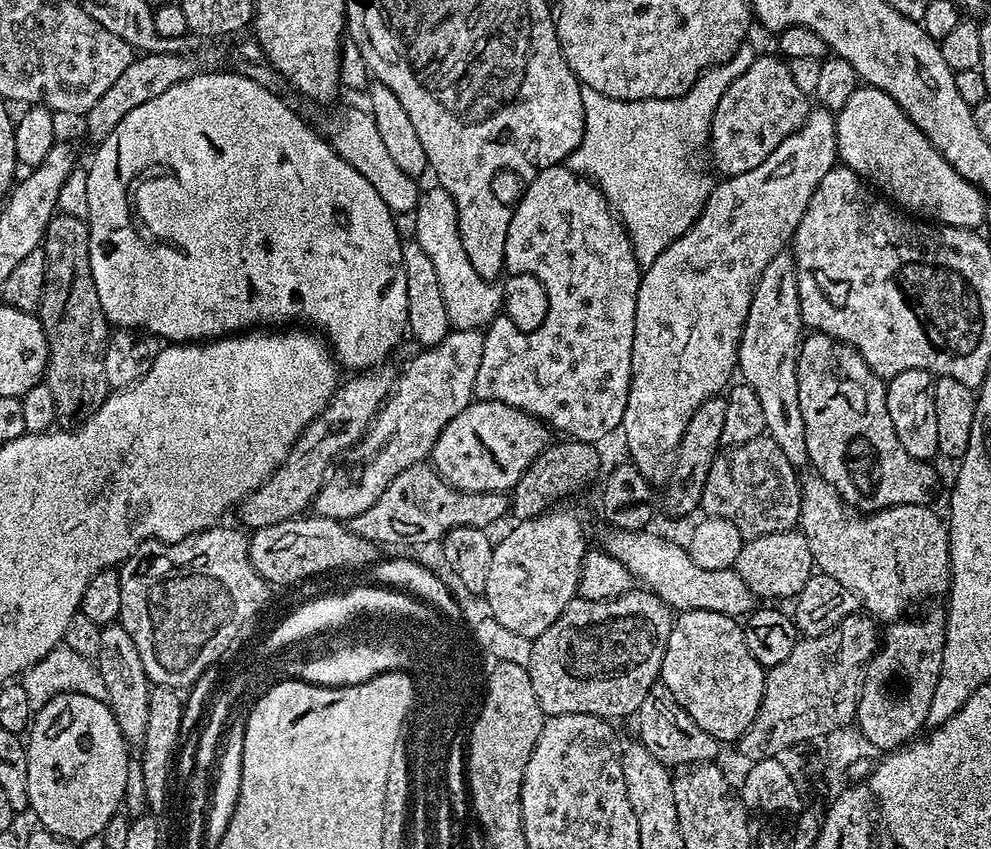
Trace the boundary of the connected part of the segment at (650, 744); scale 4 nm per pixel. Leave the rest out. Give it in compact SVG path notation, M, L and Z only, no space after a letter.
M660 682L649 690L646 698L642 698L642 706L636 711L634 723L636 723L637 730L640 731L639 743L644 744L646 750L650 750L650 754L654 754L654 758L658 758L658 762L668 765L669 769L672 770L680 770L685 766L695 766L715 761L717 759L715 756L719 754L720 748L722 748L721 741L715 740L713 736L706 734L706 730L702 730L702 726L694 723L684 713L684 707L670 695L667 688Z

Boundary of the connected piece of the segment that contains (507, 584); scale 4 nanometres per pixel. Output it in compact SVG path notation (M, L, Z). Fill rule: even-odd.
M549 510L532 520L519 521L512 526L516 528L510 529L501 540L495 541L482 599L488 603L490 616L514 634L529 638L541 636L558 618L558 614L566 610L568 603L577 599L578 578L584 553L589 551L590 544L584 541L584 528L574 513L556 511Z

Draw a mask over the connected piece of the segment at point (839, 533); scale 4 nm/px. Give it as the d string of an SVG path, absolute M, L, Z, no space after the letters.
M819 474L803 477L799 485L801 512L798 530L810 546L813 565L823 575L842 582L846 590L860 597L863 611L880 622L895 622L911 604L943 597L950 587L948 570L948 526L928 504L903 504L881 512L861 514L848 507L840 495Z

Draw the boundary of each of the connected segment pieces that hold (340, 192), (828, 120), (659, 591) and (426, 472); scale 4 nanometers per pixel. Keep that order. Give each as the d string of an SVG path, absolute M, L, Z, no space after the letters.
M213 70L210 72L200 72L194 78L186 82L178 82L178 86L170 86L166 94L158 94L158 98L150 98L150 102L142 102L142 106L137 106L135 110L130 110L114 130L95 149L96 157L92 160L92 165L87 165L87 201L89 202L88 237L90 238L90 270L94 274L94 286L98 286L98 302L102 302L102 310L106 314L109 325L116 328L131 328L133 330L143 330L153 336L159 336L164 342L207 342L222 336L239 334L245 330L256 330L261 326L288 326L291 320L301 320L301 325L311 326L317 333L322 334L323 339L330 345L330 351L336 358L336 363L341 369L348 370L371 370L381 367L384 360L400 344L400 339L406 336L408 327L408 303L406 302L406 270L402 266L402 235L396 229L397 217L382 202L382 198L346 162L341 156L332 149L332 145L320 135L319 131L307 119L303 120L290 105L284 100L279 100L268 88L263 88L256 80L251 80L248 76L235 76L232 72L220 72Z
M813 107L809 111L804 125L794 134L790 134L790 138L786 138L781 142L778 150L774 150L774 154L770 154L770 158L766 158L766 162L762 162L762 166L754 166L754 170L746 170L746 174L721 179L708 195L706 206L700 217L694 222L694 226L690 226L690 230L686 230L686 234L682 234L682 238L670 242L670 246L666 246L666 250L662 250L662 254L658 254L658 258L654 258L652 265L643 269L640 285L638 286L638 302L636 303L636 317L634 318L632 385L626 402L622 433L624 432L624 444L628 447L627 459L652 486L663 486L668 483L668 473L672 470L672 464L676 460L676 451L682 442L682 434L686 434L686 426L690 422L694 410L698 410L698 406L702 406L702 402L706 402L711 396L719 396L729 387L730 381L728 382L728 379L734 376L738 368L736 355L740 349L740 339L746 322L746 314L750 310L750 302L758 278L762 274L762 270L766 270L766 266L770 266L772 259L779 252L785 251L789 247L798 222L802 222L802 214L806 214L806 206L810 206L810 198L814 194L818 182L822 182L822 178L826 178L828 171L837 167L837 164L835 115L827 108Z
M612 528L605 534L602 548L614 558L618 558L618 562L622 562L622 566L626 566L626 570L633 578L637 581L642 580L645 589L651 590L656 596L659 596L663 604L667 604L669 609L675 610L677 613L689 612L690 610L710 610L714 614L744 618L753 611L754 597L752 591L742 582L742 578L736 573L735 567L726 570L702 570L702 566L698 566L698 562L694 562L690 558L687 547L680 547L664 540L655 531L628 531Z
M421 462L399 472L394 478L394 482L390 482L390 486L386 486L386 490L382 490L382 498L378 498L378 502L374 502L374 506L370 506L370 510L362 510L362 514L358 514L352 519L350 527L354 534L372 541L377 546L383 546L383 544L409 546L420 542L443 541L447 532L462 526L491 529L491 524L498 523L503 516L507 517L509 512L510 500L505 493L460 492L451 484L447 484L437 474L431 463Z

